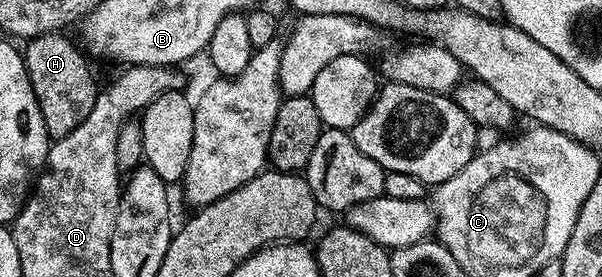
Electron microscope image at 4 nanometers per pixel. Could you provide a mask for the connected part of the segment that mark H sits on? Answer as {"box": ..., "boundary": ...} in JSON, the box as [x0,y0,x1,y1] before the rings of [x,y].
{"box":[22,32,98,140],"boundary":[[[57,32],[27,39],[25,46],[28,47],[23,47],[22,50],[24,67],[30,76],[46,132],[52,140],[70,136],[70,132],[74,132],[74,128],[78,128],[78,124],[82,124],[82,120],[90,116],[90,108],[94,108],[98,93],[96,80],[84,63],[85,51],[79,45],[76,47],[66,35],[67,33]]]}

